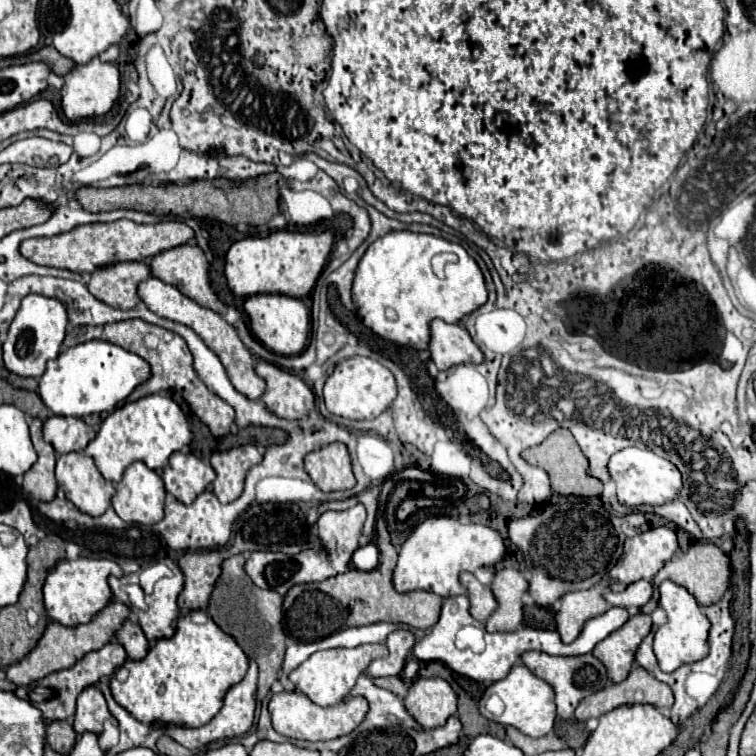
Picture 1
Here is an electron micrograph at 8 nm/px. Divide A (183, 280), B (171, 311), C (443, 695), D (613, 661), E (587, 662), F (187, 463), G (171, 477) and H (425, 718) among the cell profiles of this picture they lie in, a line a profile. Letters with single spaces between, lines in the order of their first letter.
A
B
C H
D
E
F G

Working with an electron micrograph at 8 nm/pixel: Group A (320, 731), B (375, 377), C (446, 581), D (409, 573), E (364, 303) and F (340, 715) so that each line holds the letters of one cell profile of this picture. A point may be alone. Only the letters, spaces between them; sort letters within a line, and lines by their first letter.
A F
B
C D
E

